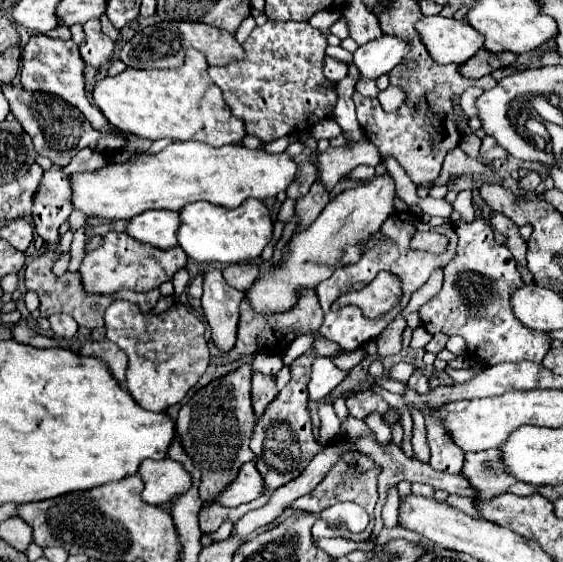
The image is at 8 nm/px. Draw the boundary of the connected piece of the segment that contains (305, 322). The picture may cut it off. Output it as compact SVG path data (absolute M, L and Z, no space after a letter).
M303 288L303 292L299 292L299 300L295 302L295 308L291 308L291 312L251 312L251 304L247 304L247 298L243 298L241 308L239 308L239 328L237 328L237 344L235 348L223 356L223 358L211 358L211 362L219 364L219 362L227 362L227 360L235 360L243 354L255 354L257 350L257 340L261 340L267 346L267 352L271 354L285 354L285 350L289 348L289 344L301 334L301 332L313 332L321 326L323 322L323 310L319 306L317 294L311 288Z

